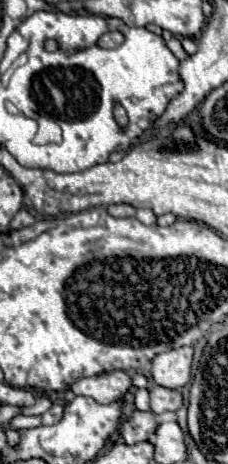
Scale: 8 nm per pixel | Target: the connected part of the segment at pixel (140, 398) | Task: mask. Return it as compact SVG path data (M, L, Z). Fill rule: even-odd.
M138 389L136 395L134 395L134 403L136 403L136 409L140 411L150 410L150 391L148 389Z

